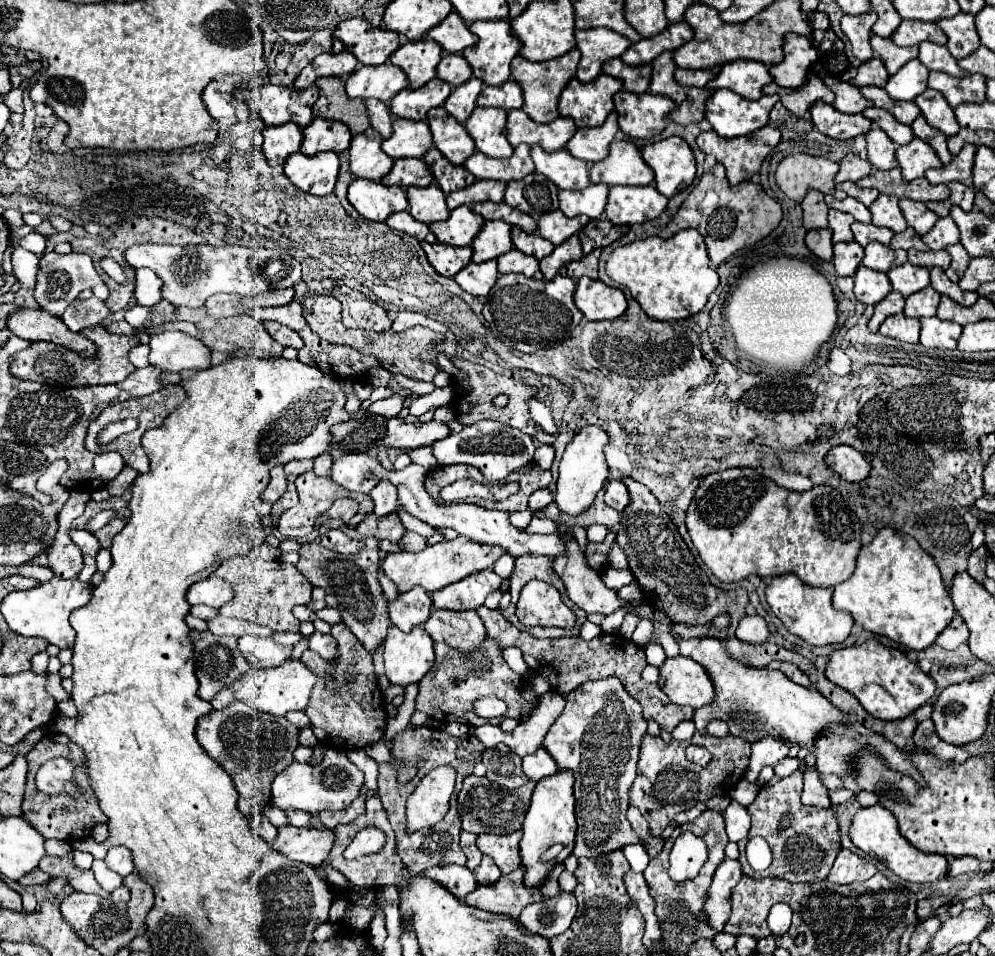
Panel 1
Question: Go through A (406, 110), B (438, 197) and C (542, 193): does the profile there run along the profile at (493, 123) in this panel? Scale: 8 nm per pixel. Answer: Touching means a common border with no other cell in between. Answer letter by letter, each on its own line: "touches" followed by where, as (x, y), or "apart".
A: apart
B: apart
C: apart

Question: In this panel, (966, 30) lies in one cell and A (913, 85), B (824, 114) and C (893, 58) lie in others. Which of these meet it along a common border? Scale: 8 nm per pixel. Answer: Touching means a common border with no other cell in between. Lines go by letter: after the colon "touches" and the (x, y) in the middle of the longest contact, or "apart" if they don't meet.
A: apart
B: apart
C: apart

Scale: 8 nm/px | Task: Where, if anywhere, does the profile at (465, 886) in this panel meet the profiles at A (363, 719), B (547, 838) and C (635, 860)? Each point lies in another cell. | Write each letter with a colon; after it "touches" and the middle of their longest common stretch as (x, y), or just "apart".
A: apart
B: apart
C: apart

